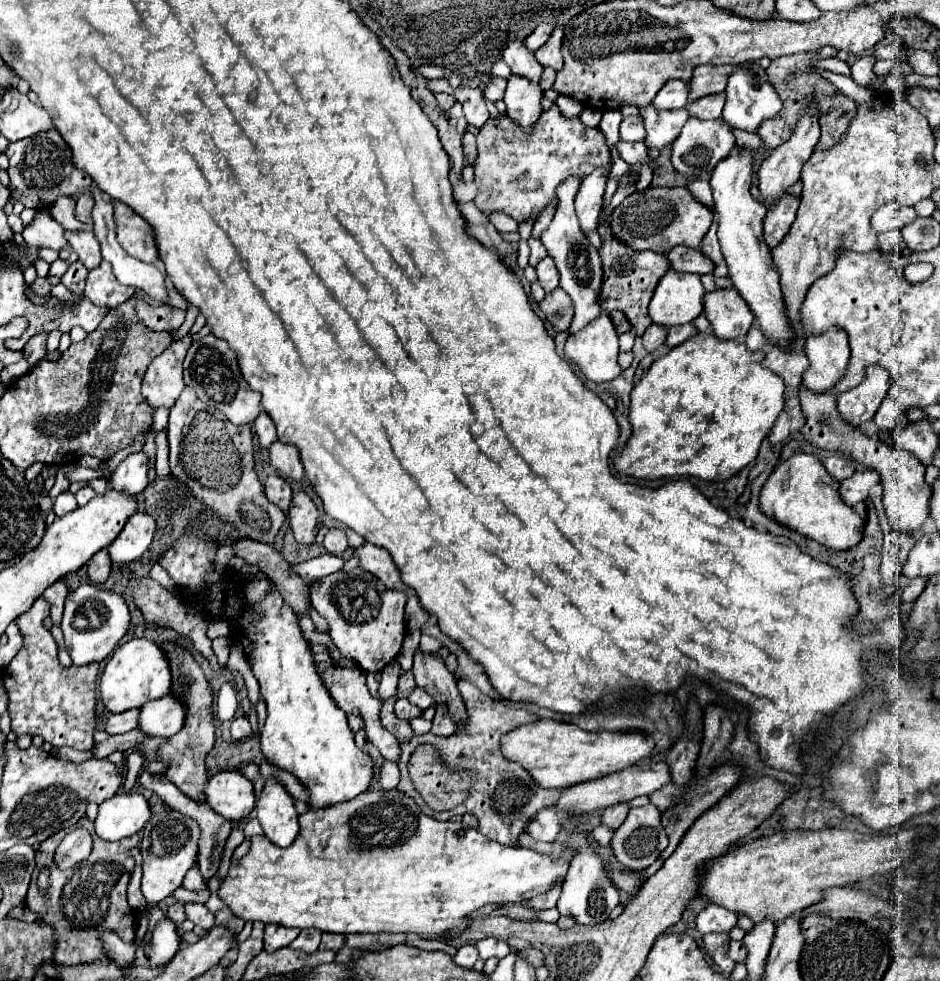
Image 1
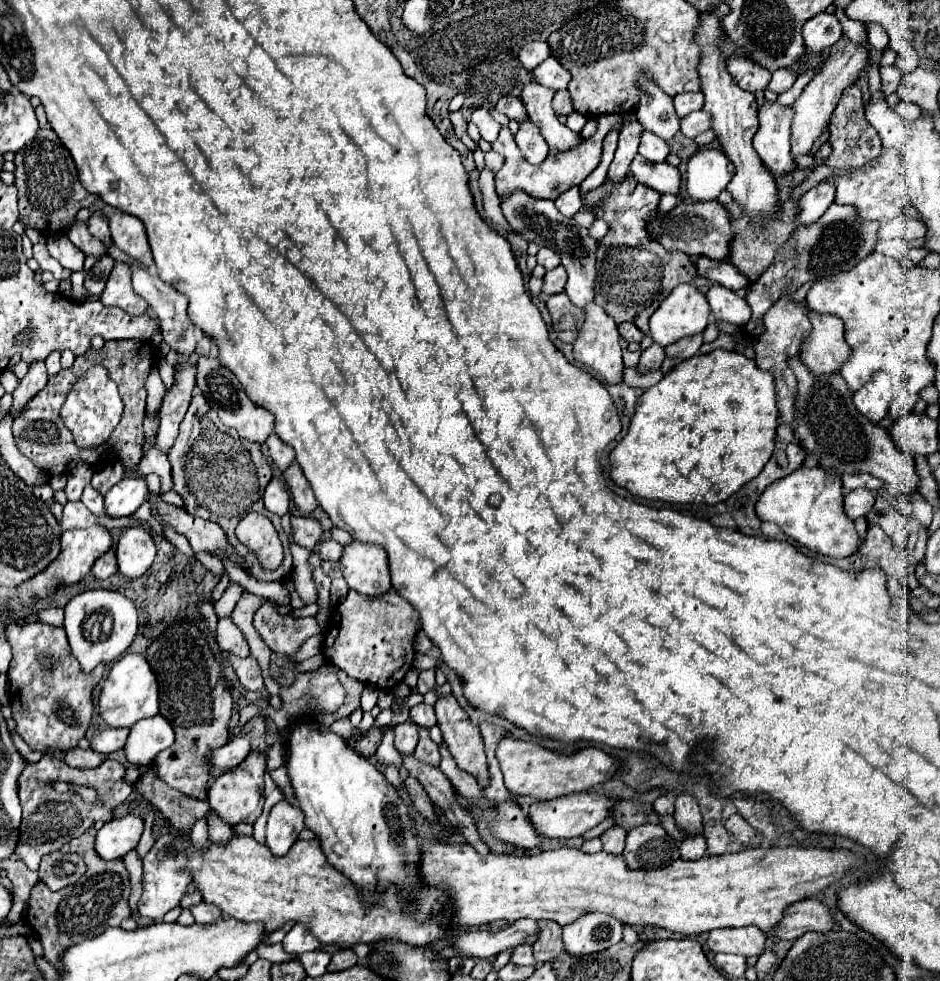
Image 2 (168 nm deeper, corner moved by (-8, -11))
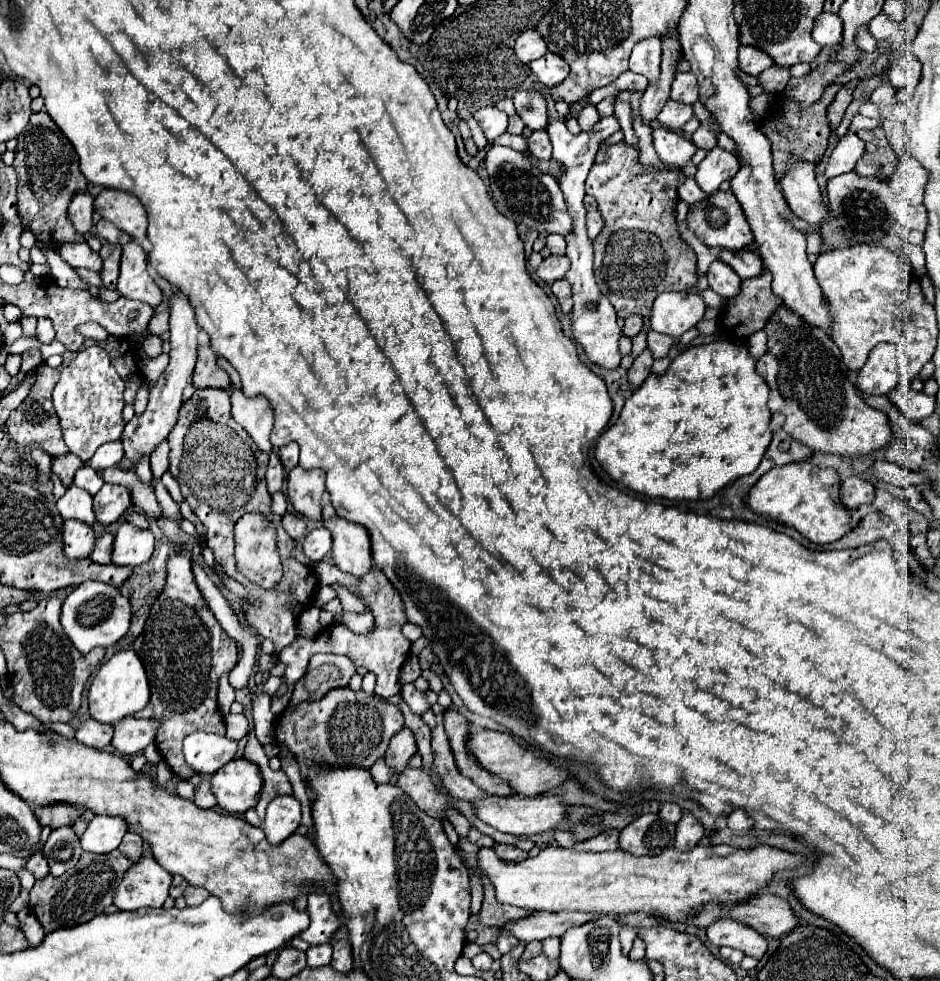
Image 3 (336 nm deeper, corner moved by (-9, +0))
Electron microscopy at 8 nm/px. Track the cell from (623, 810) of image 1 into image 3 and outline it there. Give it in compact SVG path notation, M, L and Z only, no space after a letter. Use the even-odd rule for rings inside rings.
M608 829L592 839L586 839L586 841L580 841L574 845L574 849L578 851L608 851L608 849L618 849L618 839L620 839L620 831L616 829Z

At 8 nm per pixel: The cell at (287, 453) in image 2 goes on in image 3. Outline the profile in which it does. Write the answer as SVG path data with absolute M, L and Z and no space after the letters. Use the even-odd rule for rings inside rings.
M294 441L284 445L284 447L280 447L278 455L280 455L282 465L286 467L286 471L290 471L294 465L298 465L298 445Z

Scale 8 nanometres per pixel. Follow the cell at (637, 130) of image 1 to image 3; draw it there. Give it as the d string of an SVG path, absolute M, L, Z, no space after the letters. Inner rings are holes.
M660 127L660 129L652 129L652 143L654 143L658 157L664 163L680 165L680 167L684 167L684 171L688 175L694 175L696 165L690 161L690 157L694 155L696 145L692 141L688 141L686 137L678 135L670 129Z

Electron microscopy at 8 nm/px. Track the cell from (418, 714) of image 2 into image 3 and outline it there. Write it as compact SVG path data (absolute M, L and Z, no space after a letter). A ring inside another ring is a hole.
M412 683L404 685L402 691L400 691L400 695L402 695L404 703L406 703L406 705L416 713L416 715L422 715L424 711L430 709L430 703L426 701L426 695L424 695L422 691L418 691Z

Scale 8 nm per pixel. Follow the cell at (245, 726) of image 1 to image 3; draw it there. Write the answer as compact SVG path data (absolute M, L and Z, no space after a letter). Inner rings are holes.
M190 733L184 739L186 763L198 773L214 773L236 757L238 741L216 733Z

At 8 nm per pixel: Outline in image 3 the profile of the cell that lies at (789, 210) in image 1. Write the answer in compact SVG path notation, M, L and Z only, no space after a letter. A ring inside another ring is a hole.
M856 133L852 135L844 135L840 139L840 143L836 145L836 149L830 155L830 161L826 165L824 177L832 179L836 175L848 173L854 169L856 161L860 159L860 155L864 155L864 141L856 137Z

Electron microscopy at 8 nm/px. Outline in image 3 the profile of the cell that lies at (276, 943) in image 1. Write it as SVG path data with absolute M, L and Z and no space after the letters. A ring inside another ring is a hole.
M310 895L308 915L310 915L310 925L304 931L300 931L298 937L310 945L328 943L332 933L340 927L338 917L334 917L334 905L330 905L330 897Z

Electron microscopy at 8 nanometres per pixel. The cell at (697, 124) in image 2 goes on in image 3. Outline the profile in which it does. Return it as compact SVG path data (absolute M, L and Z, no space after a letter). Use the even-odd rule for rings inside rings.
M668 99L664 109L662 109L662 113L658 115L658 121L668 129L678 131L688 123L688 119L692 119L692 115L694 115L692 105L684 105L684 103Z

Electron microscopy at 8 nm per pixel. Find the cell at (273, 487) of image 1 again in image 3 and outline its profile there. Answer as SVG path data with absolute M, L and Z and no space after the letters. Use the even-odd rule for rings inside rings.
M270 453L270 463L268 463L268 471L266 471L266 485L268 485L268 493L274 495L282 489L284 483L284 467L280 463L280 457L276 453Z

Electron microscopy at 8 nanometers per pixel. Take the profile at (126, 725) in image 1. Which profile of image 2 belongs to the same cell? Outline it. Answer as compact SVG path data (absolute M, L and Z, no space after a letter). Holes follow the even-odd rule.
M105 728L103 732L99 732L97 736L93 736L89 740L89 748L97 754L107 756L107 754L123 748L123 744L127 740L127 734L129 734L127 728Z

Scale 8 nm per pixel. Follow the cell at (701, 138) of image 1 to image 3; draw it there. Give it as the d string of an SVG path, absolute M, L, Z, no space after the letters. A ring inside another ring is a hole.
M714 147L706 153L706 157L700 161L696 171L696 183L704 193L718 191L722 181L728 181L738 173L738 157L730 151L724 151L720 147Z

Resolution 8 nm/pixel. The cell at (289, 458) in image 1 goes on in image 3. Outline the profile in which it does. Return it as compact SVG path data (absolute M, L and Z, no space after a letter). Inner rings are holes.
M296 465L288 473L288 499L292 507L310 519L320 519L320 497L324 493L324 471Z

